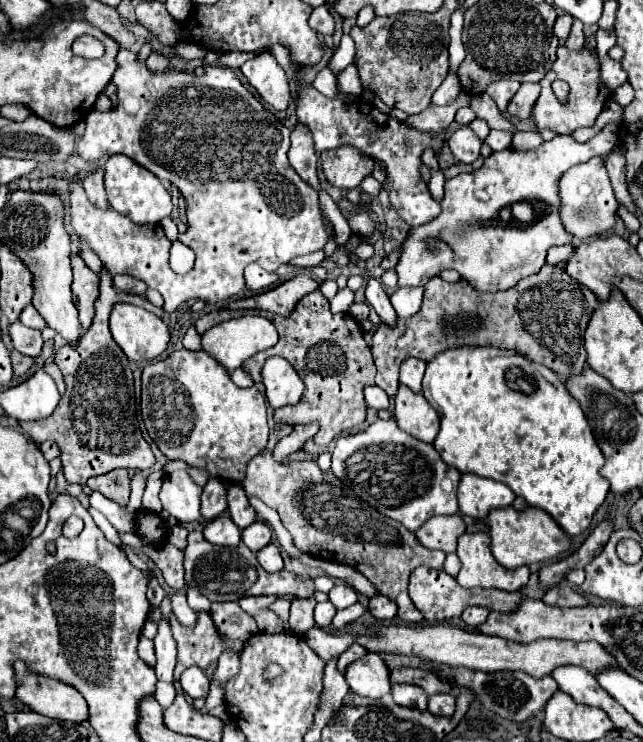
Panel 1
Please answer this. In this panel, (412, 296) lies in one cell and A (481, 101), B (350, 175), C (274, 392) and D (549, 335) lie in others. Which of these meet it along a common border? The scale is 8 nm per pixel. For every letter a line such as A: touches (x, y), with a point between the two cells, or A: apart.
A: apart
B: apart
C: apart
D: touches (417, 310)

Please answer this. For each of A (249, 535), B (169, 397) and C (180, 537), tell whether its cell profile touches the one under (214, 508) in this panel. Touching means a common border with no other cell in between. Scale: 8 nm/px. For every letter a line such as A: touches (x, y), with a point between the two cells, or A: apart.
A: apart
B: touches (219, 479)
C: apart

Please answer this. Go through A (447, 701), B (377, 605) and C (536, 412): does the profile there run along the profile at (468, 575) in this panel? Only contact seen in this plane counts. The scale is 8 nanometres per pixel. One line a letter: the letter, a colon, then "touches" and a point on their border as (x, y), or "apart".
A: apart
B: apart
C: apart

